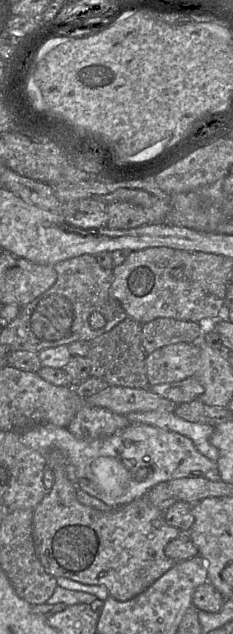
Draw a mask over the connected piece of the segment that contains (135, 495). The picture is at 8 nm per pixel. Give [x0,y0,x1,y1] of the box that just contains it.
[19,423,217,509]

